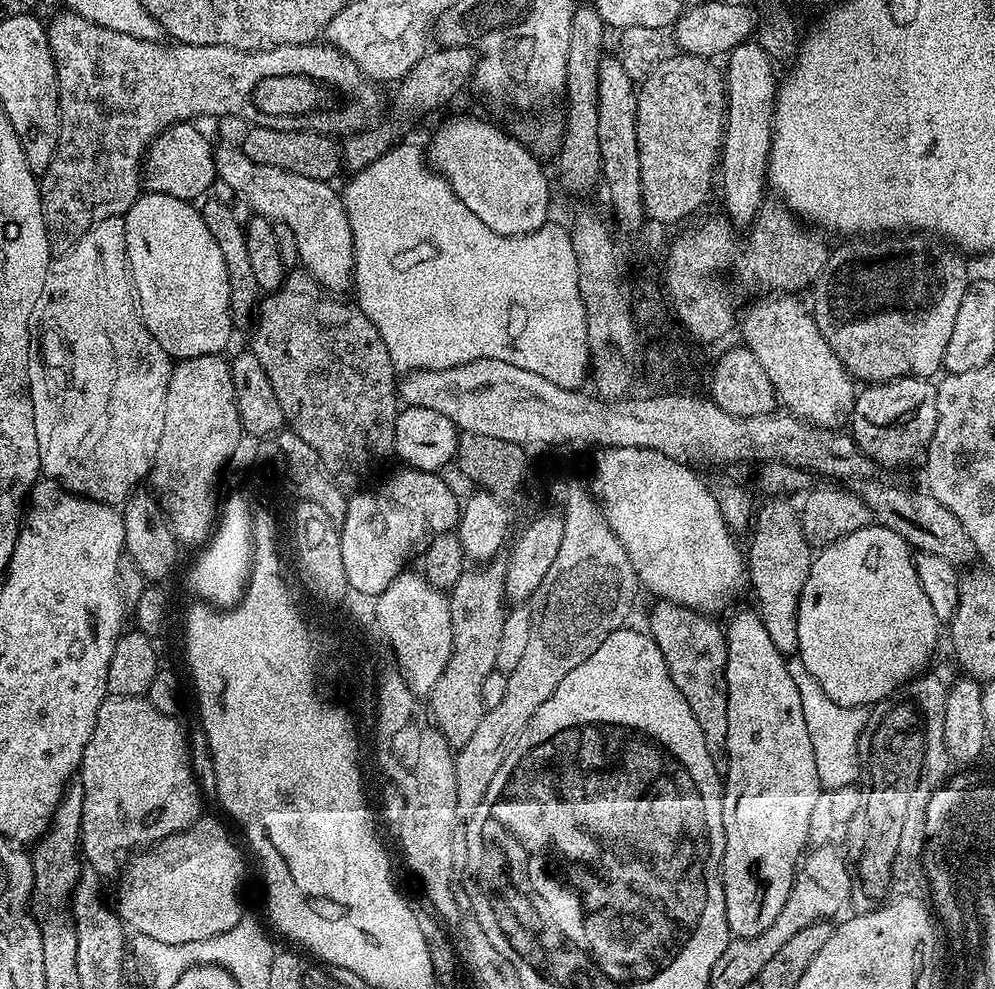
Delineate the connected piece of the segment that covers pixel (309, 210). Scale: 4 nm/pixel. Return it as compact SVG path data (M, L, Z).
M220 146L215 149L216 174L219 183L225 184L230 191L239 194L246 202L250 202L253 213L264 216L267 220L290 226L294 230L294 238L298 238L299 267L308 272L321 284L327 292L344 294L353 287L352 271L354 270L354 238L350 234L350 218L346 214L344 197L326 180L306 178L302 174L294 174L286 170L278 170L274 166L255 164L240 148Z

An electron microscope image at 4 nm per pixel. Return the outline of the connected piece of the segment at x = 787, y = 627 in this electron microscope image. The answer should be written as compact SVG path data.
M768 498L763 502L765 504L761 508L759 505L754 516L752 541L748 548L746 544L748 584L750 592L752 588L756 595L754 608L760 613L766 634L770 634L780 652L792 654L798 649L798 602L802 586L806 586L806 578L810 574L814 549L804 536L797 509L791 508L787 499Z

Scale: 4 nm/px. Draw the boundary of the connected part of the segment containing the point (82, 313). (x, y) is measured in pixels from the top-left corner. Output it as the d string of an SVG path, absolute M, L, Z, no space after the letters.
M111 216L98 222L69 252L61 252L48 266L46 282L42 285L42 294L38 294L38 302L32 311L32 384L35 391L36 429L39 432L41 455L41 473L49 480L55 480L69 492L77 496L85 496L88 500L97 500L99 504L119 505L132 495L140 479L147 477L152 471L152 463L158 454L158 442L162 438L164 425L164 407L166 406L166 390L170 382L170 374L174 367L171 356L154 342L150 330L140 317L140 309L136 306L136 287L132 285L132 271L128 268L128 251L126 250L126 230L123 216Z

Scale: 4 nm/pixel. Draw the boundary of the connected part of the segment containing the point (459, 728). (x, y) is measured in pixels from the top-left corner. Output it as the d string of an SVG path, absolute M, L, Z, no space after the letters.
M500 558L469 567L458 578L448 596L452 619L452 653L442 678L427 693L431 723L442 733L453 749L458 750L474 734L485 714L482 682L496 666L498 638L502 638L502 622L506 615L504 595L505 561Z

